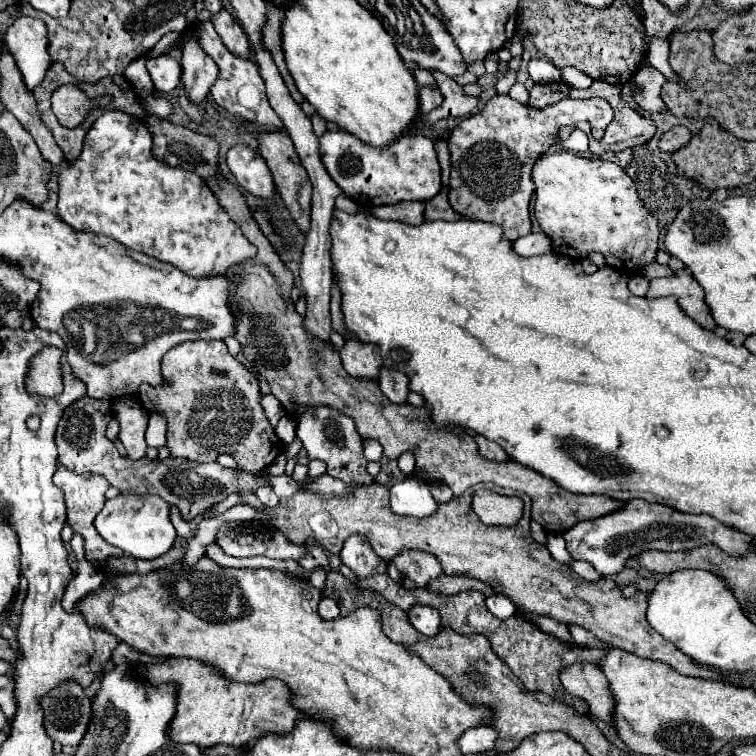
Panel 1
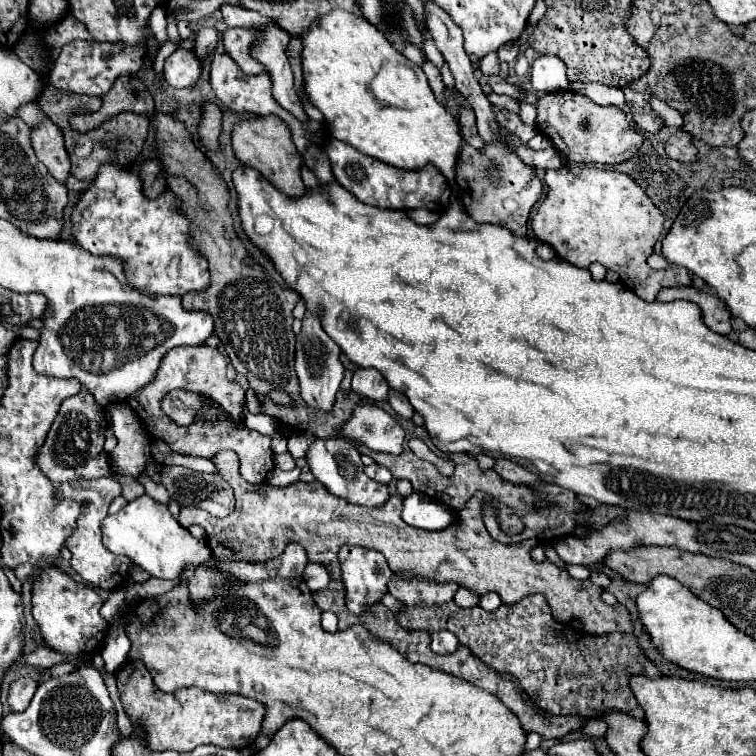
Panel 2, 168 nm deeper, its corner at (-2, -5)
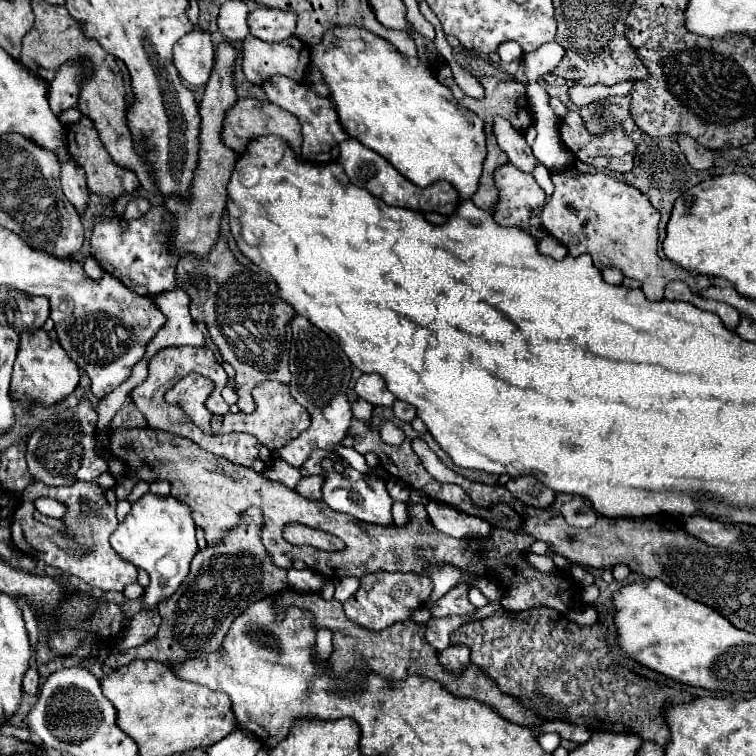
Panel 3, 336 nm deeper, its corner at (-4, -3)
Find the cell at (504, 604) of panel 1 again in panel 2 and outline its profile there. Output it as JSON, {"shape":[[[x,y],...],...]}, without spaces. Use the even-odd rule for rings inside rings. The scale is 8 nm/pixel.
{"shape":[[[486,593],[486,595],[480,597],[480,607],[482,607],[484,611],[494,611],[494,609],[498,609],[500,605],[502,605],[502,601],[500,601],[500,595],[498,595],[498,593]]]}

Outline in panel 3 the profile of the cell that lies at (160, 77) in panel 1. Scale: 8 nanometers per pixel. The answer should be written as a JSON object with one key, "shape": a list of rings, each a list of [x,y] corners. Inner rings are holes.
{"shape":[[[196,29],[174,45],[174,65],[178,75],[190,85],[204,85],[212,73],[214,49],[210,35]]]}

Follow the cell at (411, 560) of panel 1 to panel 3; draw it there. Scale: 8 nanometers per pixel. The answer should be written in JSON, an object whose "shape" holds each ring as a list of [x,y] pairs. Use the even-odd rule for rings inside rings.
{"shape":[[[456,585],[436,603],[432,603],[430,613],[432,617],[452,617],[452,615],[468,615],[474,613],[474,605],[468,601],[468,587]]]}

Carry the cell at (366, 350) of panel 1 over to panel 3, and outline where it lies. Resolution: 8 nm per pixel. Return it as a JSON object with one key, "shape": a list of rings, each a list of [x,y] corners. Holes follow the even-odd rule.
{"shape":[[[376,373],[372,375],[362,375],[358,381],[356,381],[356,387],[354,391],[366,399],[370,405],[392,405],[396,401],[396,397],[388,391],[384,379]]]}

